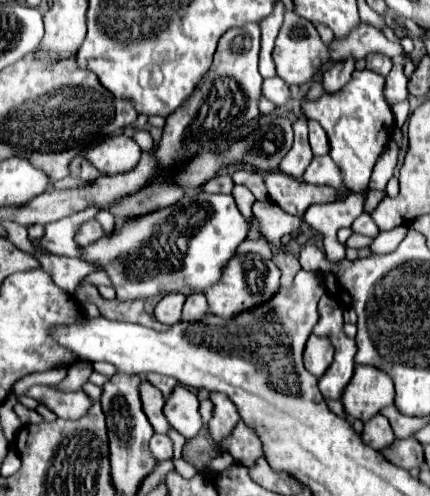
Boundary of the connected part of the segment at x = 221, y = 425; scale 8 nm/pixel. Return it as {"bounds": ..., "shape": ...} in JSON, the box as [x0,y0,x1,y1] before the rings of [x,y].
{"bounds":[208,394,240,454],"shape":[[[210,394],[210,400],[214,402],[216,408],[214,408],[212,420],[208,422],[208,430],[210,430],[212,440],[216,442],[218,452],[224,454],[226,450],[222,448],[222,440],[224,440],[226,436],[230,436],[234,424],[240,420],[240,416],[238,416],[238,412],[236,412],[236,406],[230,404],[226,396],[222,396],[222,394]]]}

